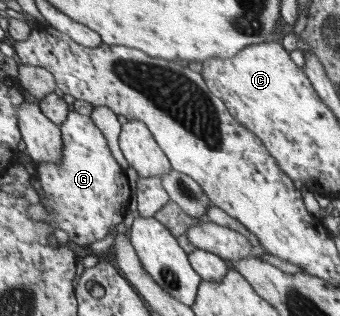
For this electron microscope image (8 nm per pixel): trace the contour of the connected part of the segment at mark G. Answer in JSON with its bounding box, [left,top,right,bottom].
[33,109,133,246]

